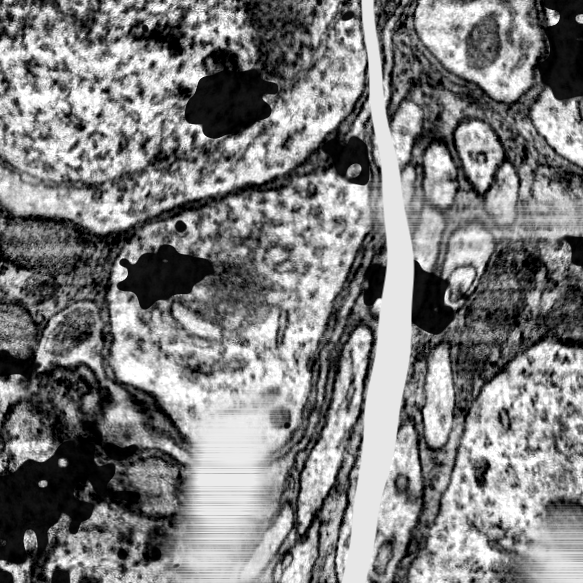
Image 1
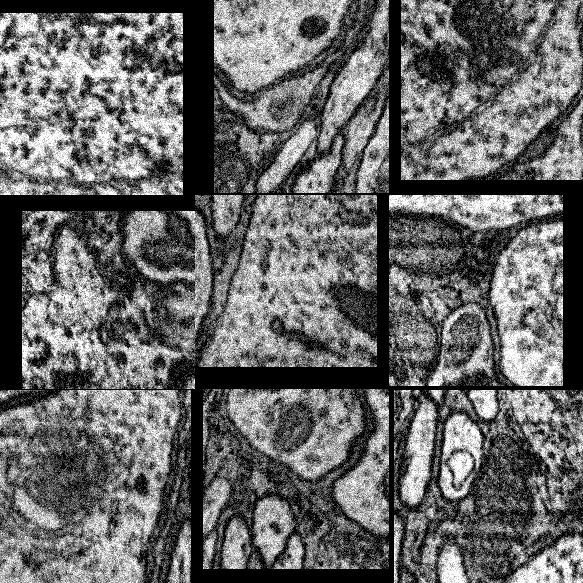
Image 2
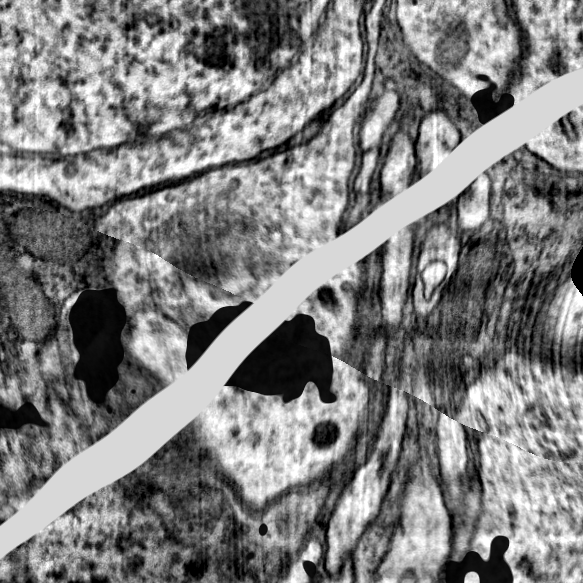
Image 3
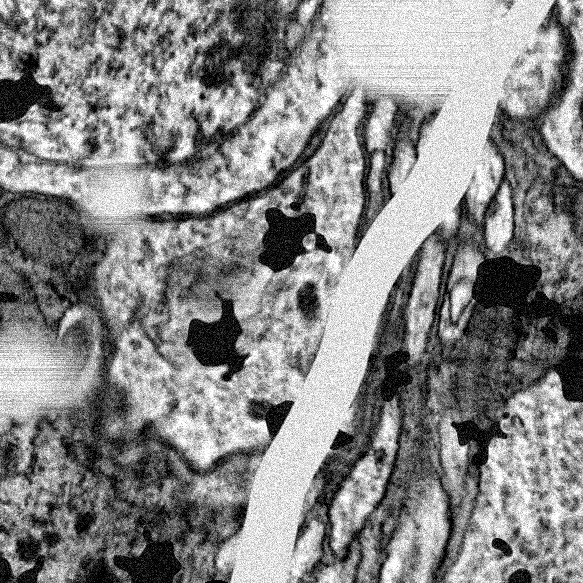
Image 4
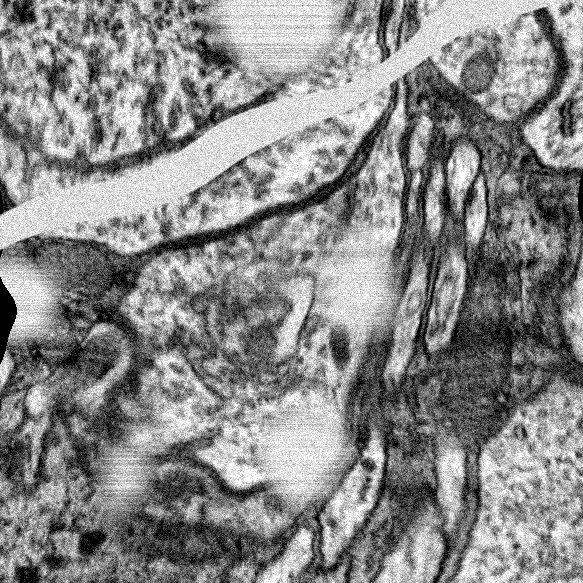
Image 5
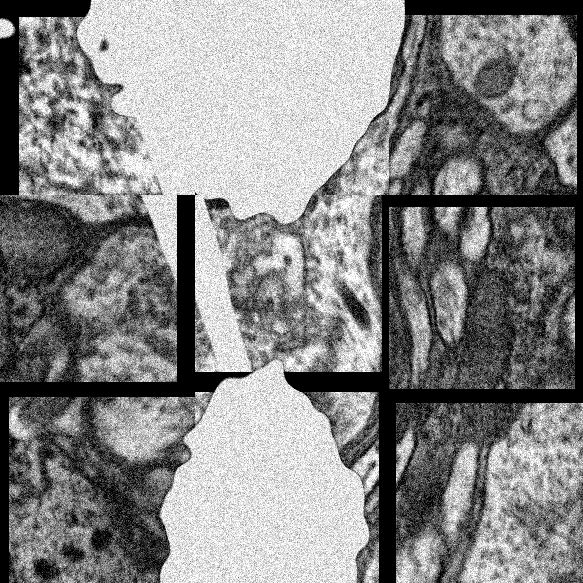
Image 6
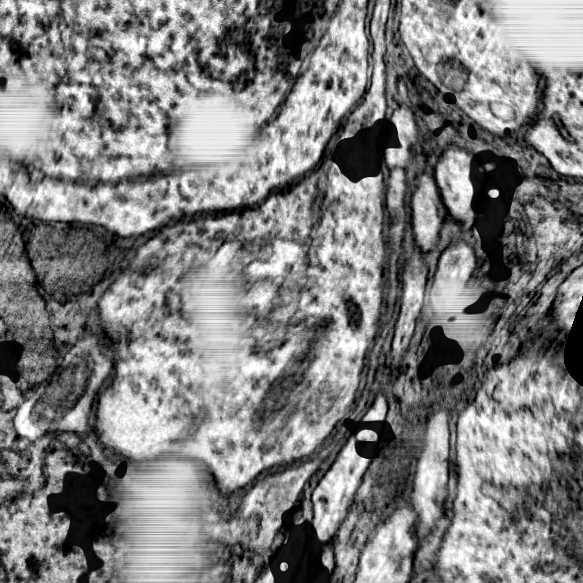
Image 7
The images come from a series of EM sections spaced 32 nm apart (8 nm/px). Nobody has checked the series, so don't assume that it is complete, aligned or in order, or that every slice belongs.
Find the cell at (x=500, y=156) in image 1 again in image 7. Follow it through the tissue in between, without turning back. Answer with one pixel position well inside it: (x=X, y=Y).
(x=460, y=181)

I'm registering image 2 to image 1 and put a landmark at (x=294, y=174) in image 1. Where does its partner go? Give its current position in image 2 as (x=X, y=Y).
(x=514, y=163)

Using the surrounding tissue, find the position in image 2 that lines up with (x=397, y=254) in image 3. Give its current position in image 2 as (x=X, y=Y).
(x=422, y=441)

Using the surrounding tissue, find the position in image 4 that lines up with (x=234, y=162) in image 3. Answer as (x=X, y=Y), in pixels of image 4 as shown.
(x=255, y=191)

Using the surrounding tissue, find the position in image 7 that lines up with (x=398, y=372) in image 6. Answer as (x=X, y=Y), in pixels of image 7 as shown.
(x=381, y=337)

